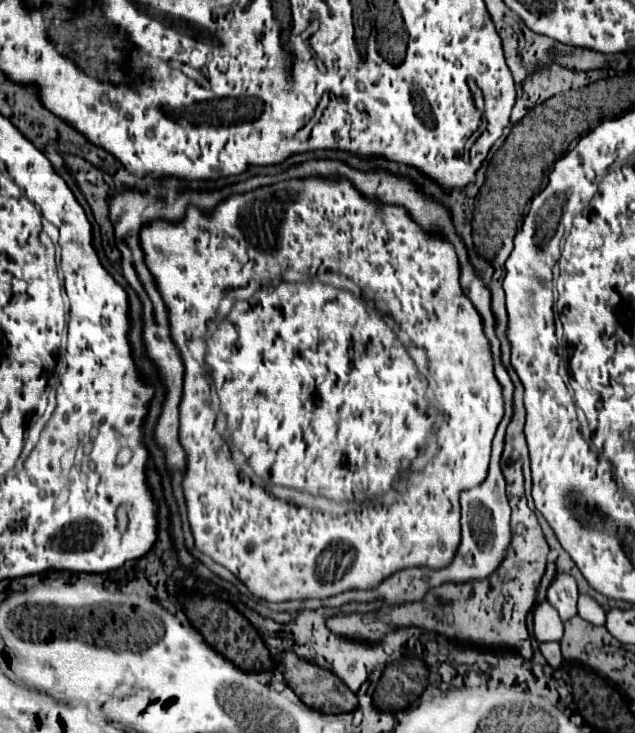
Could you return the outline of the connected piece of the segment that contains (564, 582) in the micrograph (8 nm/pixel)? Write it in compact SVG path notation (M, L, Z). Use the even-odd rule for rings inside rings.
M557 573L549 585L547 601L559 611L561 621L577 615L577 581L569 573Z

